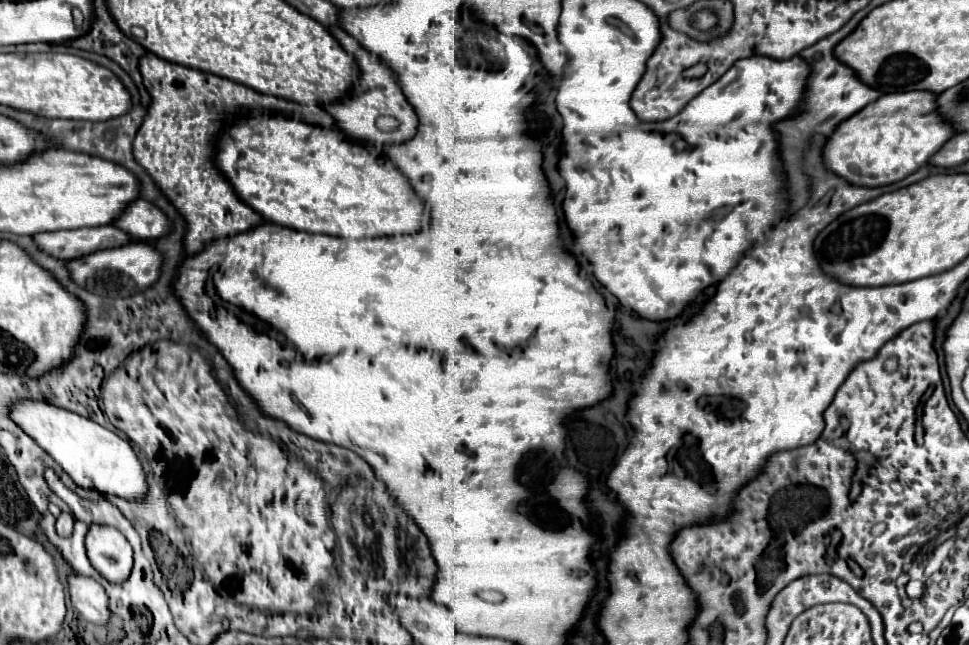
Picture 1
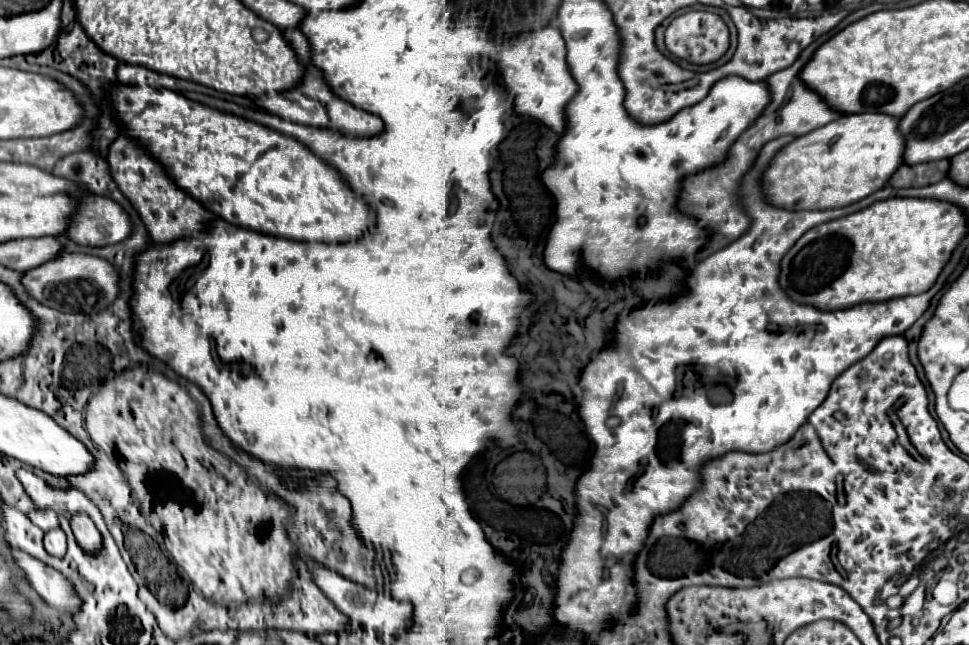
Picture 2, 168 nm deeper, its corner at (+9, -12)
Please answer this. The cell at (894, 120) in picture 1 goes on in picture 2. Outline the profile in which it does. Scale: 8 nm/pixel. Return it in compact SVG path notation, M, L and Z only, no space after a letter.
M885 113L841 115L841 119L819 127L817 131L797 137L793 143L789 143L775 155L773 163L763 175L763 187L769 201L785 209L833 209L851 205L883 189L893 177L893 173L905 163L905 137L899 131L899 121L899 117Z

